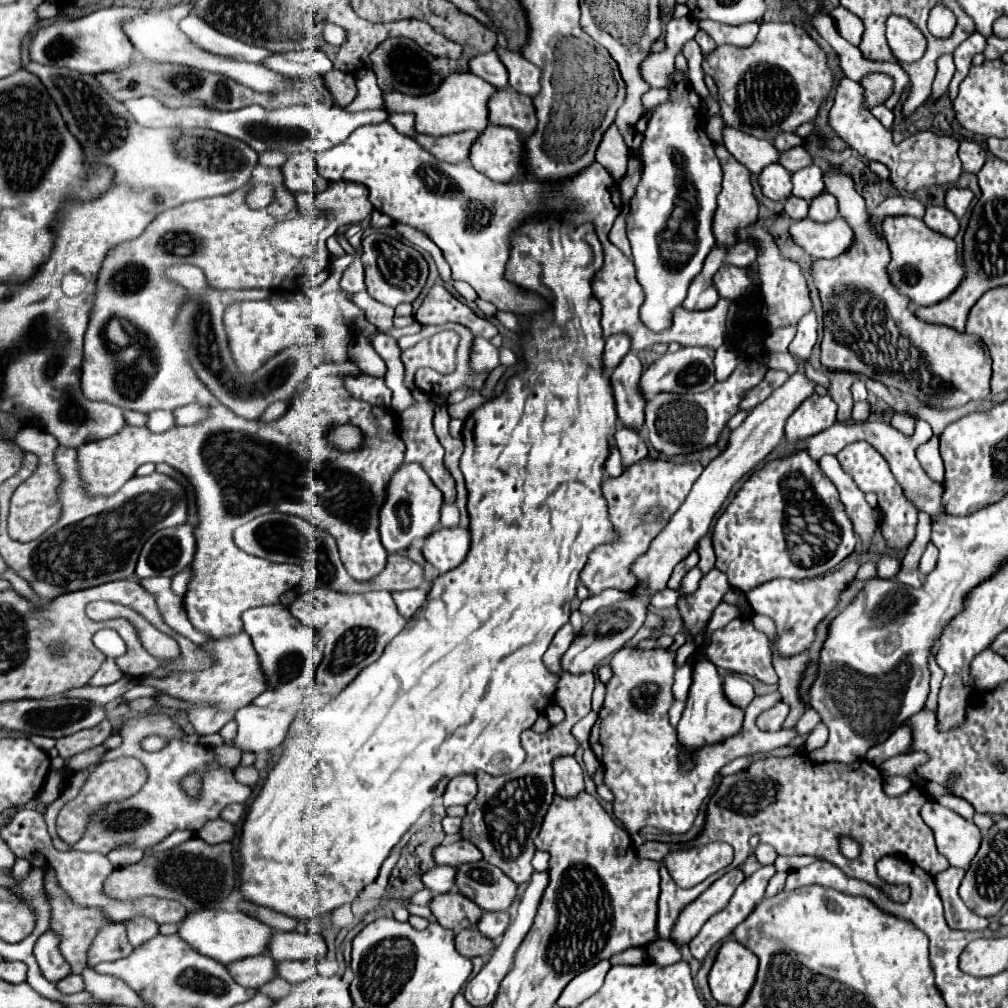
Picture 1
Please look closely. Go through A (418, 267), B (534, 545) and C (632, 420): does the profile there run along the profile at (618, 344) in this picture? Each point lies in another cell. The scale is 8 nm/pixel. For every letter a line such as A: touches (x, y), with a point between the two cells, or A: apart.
A: apart
B: touches (601, 357)
C: touches (619, 361)

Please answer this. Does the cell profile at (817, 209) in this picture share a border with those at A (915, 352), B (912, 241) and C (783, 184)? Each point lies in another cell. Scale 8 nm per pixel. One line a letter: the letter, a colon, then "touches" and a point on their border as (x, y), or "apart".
A: touches (835, 198)
B: apart
C: apart

